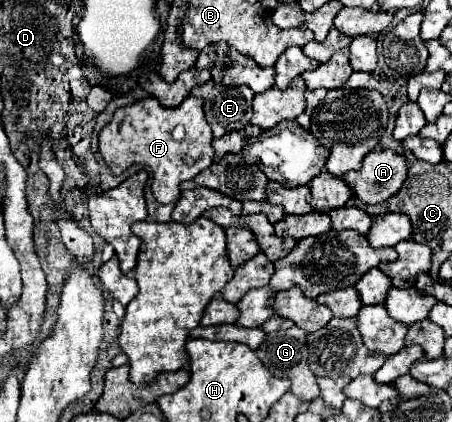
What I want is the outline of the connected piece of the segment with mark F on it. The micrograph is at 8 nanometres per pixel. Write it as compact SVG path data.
M188 96L178 108L164 108L158 104L156 98L144 98L140 102L134 102L132 106L118 108L114 112L114 118L100 130L100 154L108 168L114 174L122 174L130 164L142 164L152 172L152 194L160 204L174 204L180 200L180 184L184 180L194 178L198 172L206 170L212 164L212 130L204 118L202 100Z

